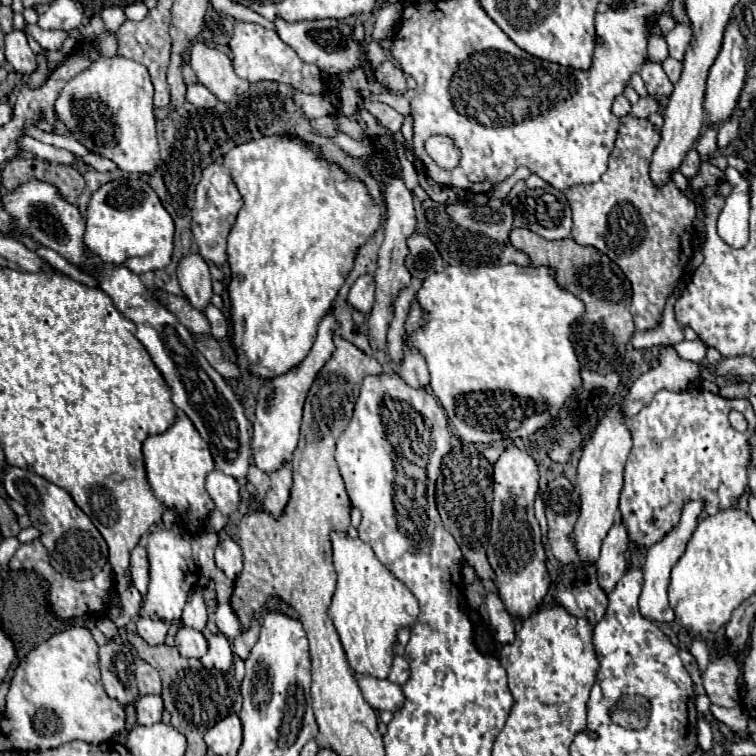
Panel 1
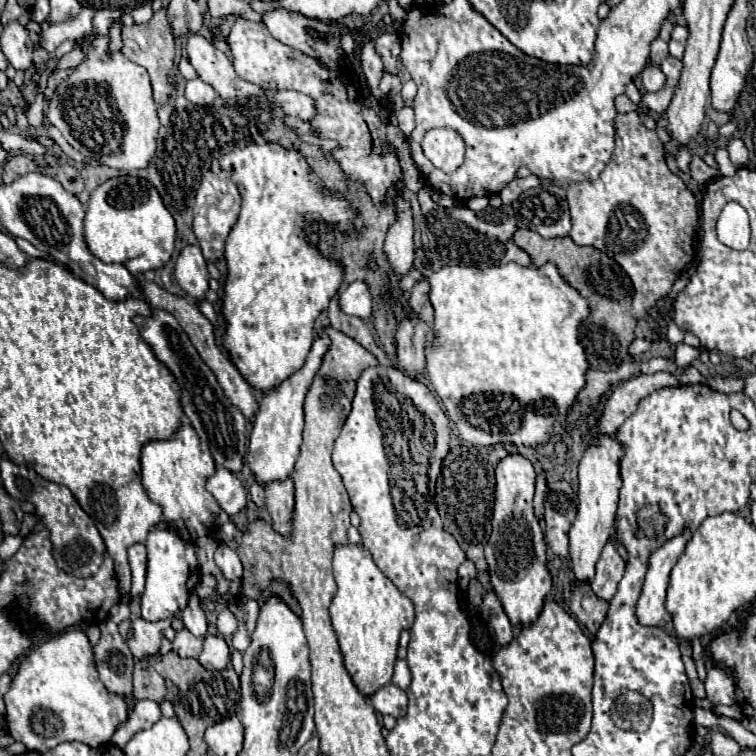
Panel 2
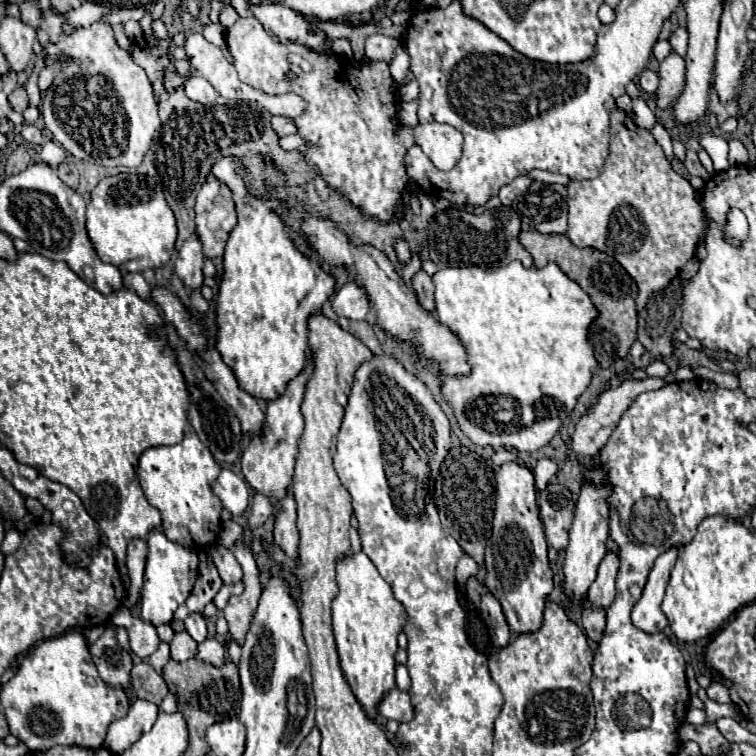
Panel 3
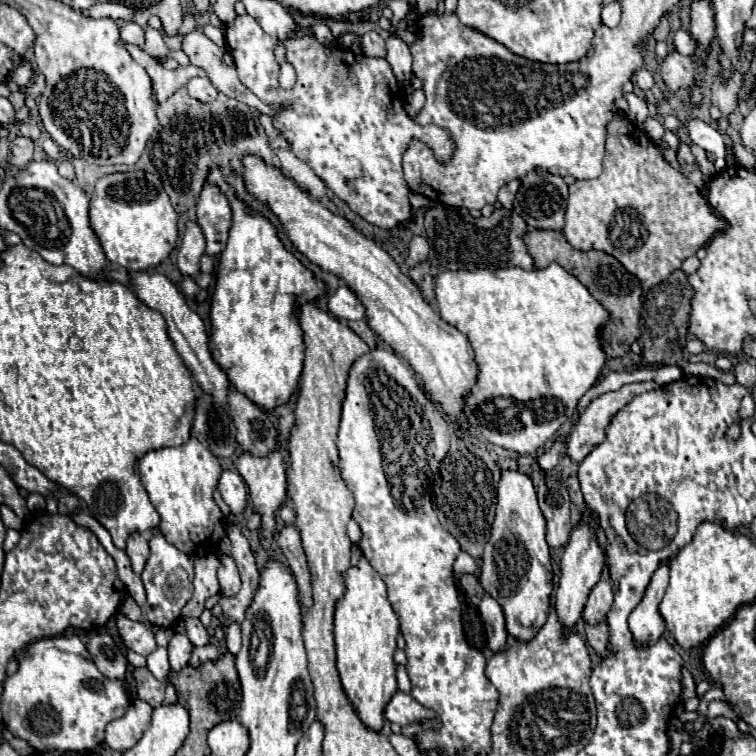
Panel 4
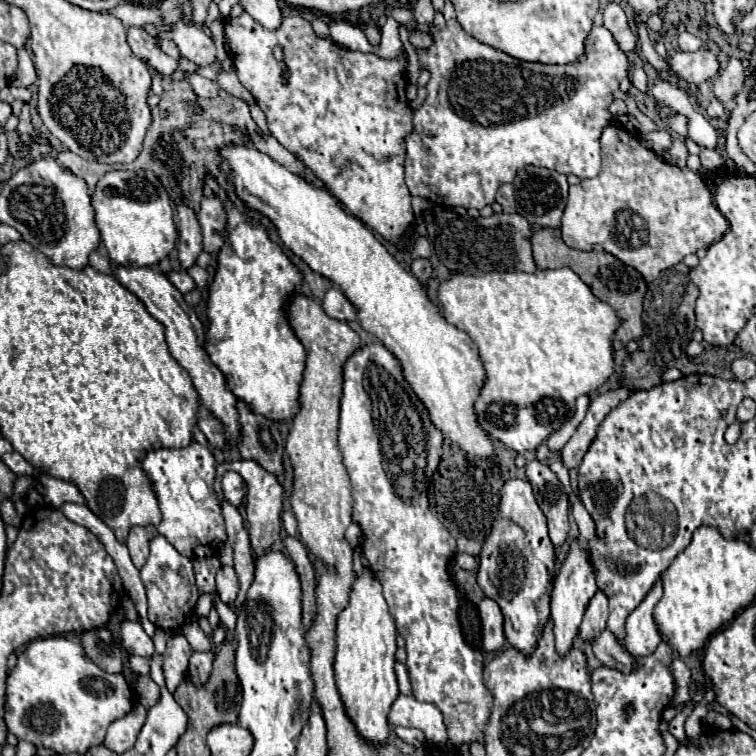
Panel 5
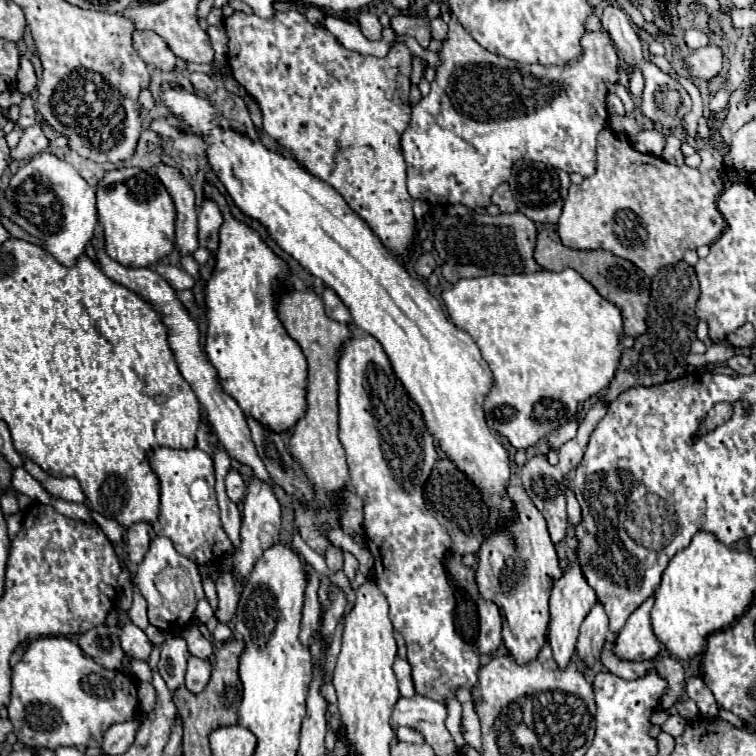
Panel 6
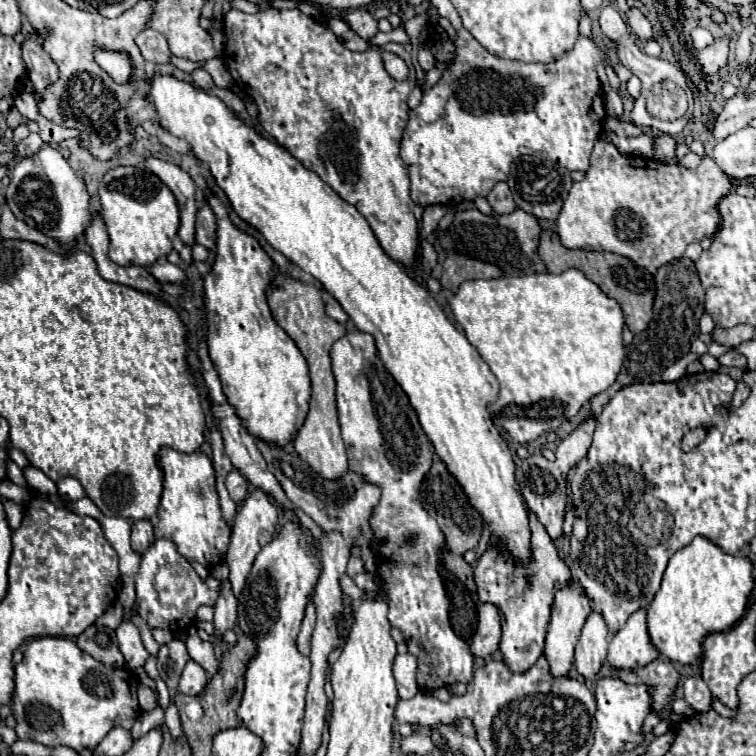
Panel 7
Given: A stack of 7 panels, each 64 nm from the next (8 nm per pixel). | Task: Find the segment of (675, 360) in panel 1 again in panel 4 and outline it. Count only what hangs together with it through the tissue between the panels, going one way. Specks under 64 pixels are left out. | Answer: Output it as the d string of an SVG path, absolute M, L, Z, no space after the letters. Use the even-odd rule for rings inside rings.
M654 380L640 384L626 384L616 392L606 392L596 400L592 400L570 434L568 456L572 460L584 460L594 450L594 446L604 442L606 428L610 420L616 416L616 412L622 410L634 396L654 388L658 388Z

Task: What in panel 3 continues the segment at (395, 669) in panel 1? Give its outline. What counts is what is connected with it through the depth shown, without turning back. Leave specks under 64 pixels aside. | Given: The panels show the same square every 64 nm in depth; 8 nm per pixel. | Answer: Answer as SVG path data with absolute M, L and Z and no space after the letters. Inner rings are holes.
M396 664L396 686L404 692L410 688L410 676L404 664Z

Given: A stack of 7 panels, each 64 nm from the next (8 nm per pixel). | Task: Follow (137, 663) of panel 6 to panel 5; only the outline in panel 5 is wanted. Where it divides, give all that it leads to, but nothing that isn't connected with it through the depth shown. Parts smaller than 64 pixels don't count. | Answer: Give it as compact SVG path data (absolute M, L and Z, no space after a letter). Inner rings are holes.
M130 656L130 666L136 674L148 674L150 672L150 662L144 656Z

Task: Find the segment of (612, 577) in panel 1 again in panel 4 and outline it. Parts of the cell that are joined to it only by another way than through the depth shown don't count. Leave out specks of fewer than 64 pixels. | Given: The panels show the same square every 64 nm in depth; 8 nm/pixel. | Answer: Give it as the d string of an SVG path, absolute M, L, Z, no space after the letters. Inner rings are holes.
M608 566L602 570L602 578L600 582L592 588L590 596L588 596L588 602L584 606L584 622L590 622L590 624L596 624L596 622L602 622L606 618L606 612L610 610L614 602L614 594L612 594L612 582L610 582L610 574L608 574Z

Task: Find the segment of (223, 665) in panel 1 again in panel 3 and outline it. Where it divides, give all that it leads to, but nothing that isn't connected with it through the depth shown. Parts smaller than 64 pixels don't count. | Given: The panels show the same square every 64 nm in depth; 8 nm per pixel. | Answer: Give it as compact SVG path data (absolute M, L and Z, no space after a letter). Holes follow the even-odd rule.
M206 638L200 646L198 646L198 654L196 654L198 660L202 662L208 662L212 666L222 666L226 662L226 648L220 640L216 638Z

